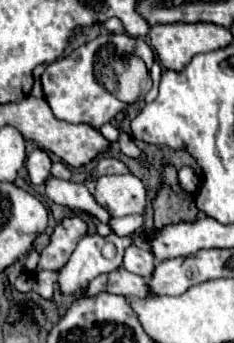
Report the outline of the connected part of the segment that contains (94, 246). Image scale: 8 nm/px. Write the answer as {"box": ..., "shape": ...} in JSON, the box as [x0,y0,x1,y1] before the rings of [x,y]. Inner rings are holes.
{"box":[58,233,132,295],"shape":[[[86,233],[78,241],[70,261],[60,271],[58,283],[60,283],[62,293],[74,293],[76,295],[82,289],[86,289],[88,283],[96,275],[118,269],[122,265],[124,252],[130,243],[132,243],[130,237],[118,237],[116,233],[110,233],[106,237],[102,237],[98,233]],[[106,241],[112,241],[118,247],[118,253],[114,259],[102,257],[102,245]]]}

